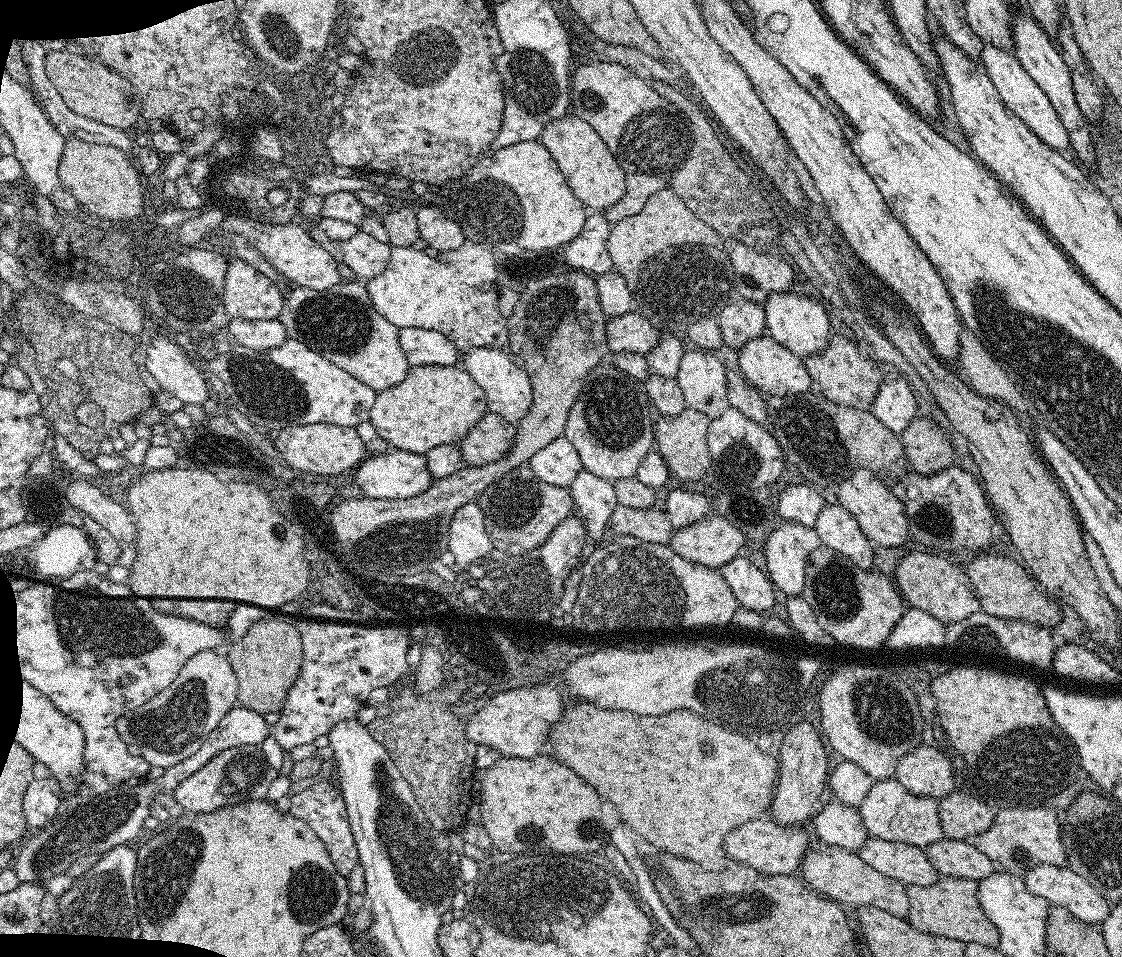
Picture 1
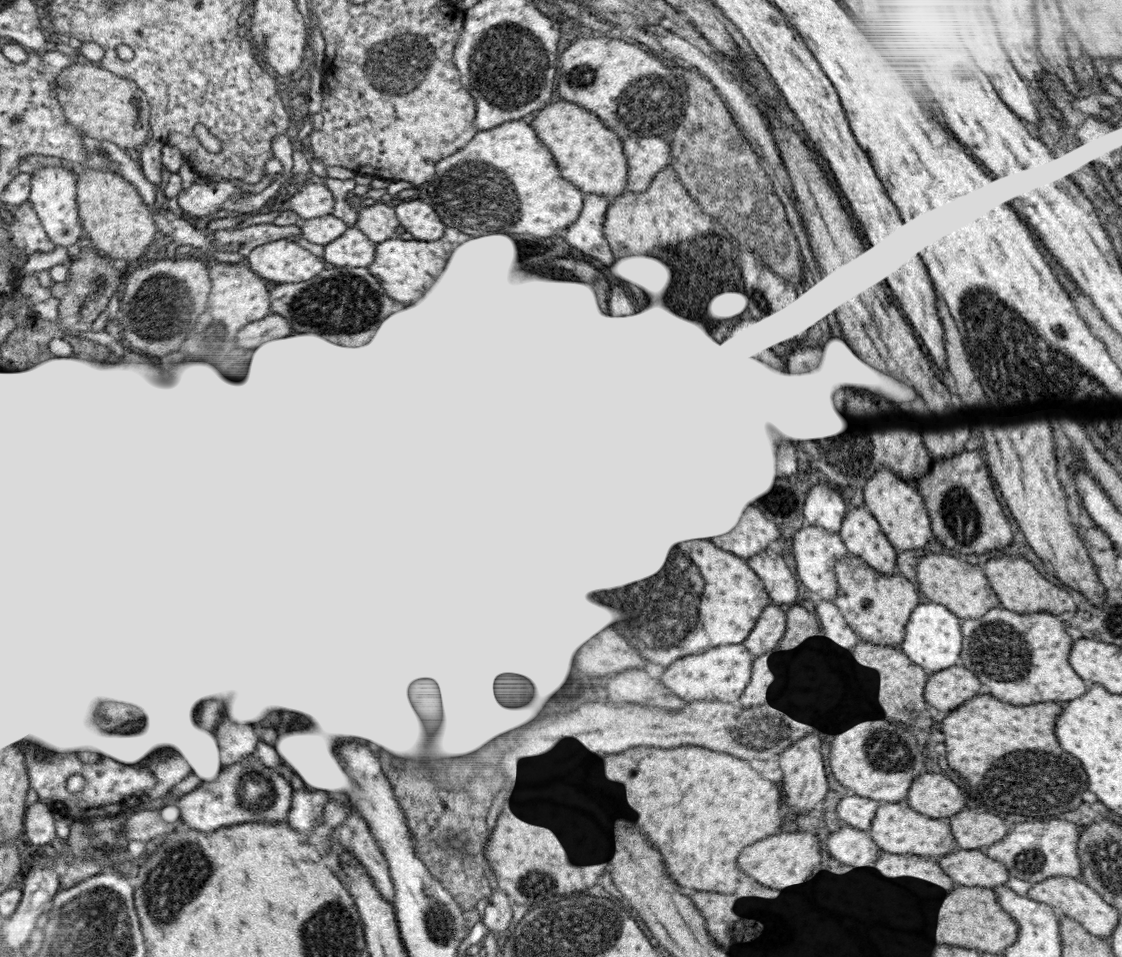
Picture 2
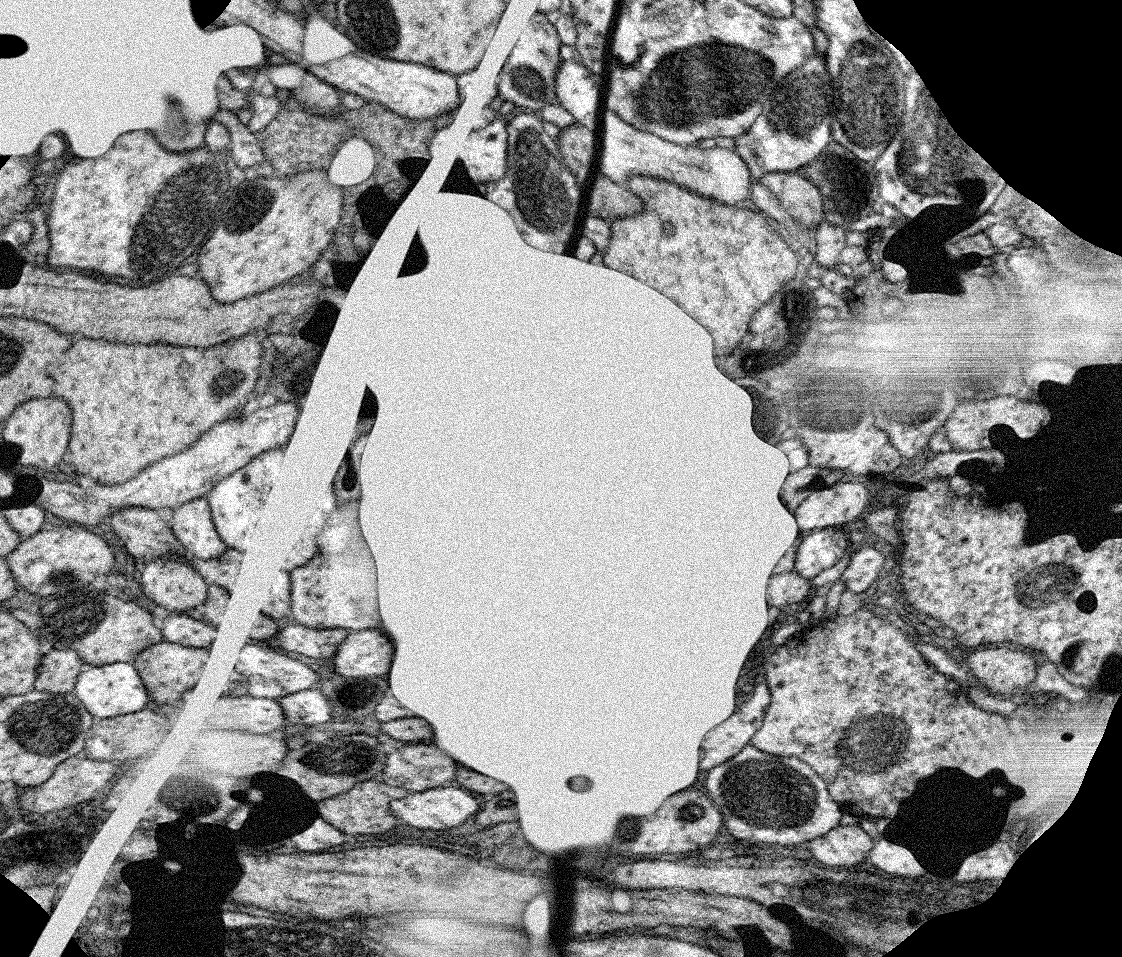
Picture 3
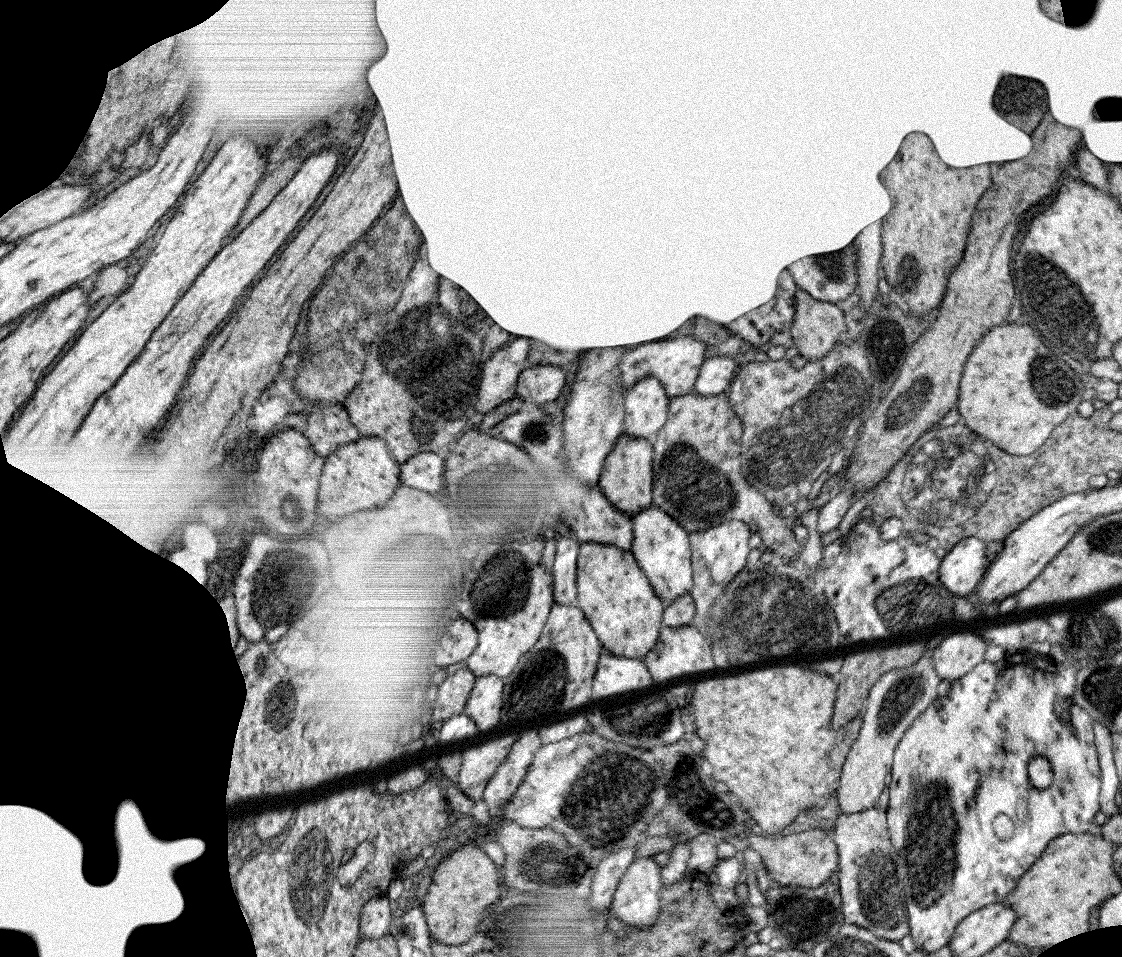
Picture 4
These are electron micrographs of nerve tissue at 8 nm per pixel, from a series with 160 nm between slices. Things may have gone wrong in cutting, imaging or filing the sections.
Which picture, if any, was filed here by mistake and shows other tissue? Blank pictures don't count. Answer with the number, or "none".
none

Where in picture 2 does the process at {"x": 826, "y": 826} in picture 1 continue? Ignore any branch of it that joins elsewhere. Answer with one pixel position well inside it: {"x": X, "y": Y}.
{"x": 852, "y": 847}

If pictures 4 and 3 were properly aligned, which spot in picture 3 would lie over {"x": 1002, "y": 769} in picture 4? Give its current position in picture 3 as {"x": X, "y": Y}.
{"x": 627, "y": 21}

